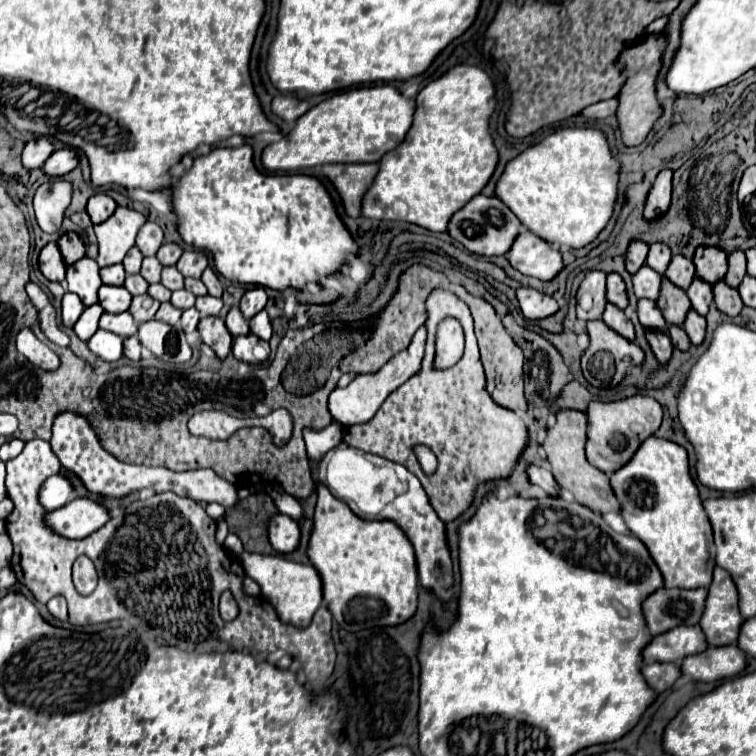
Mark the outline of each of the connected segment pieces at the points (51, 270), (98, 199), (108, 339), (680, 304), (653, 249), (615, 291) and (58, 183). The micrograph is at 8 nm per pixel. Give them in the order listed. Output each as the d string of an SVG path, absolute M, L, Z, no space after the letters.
M49 242L41 254L39 254L39 270L43 276L51 282L63 282L65 280L65 262L57 248L57 242Z
M95 194L87 202L87 214L91 216L93 224L101 224L101 220L109 218L115 212L115 208L117 208L115 200L109 198L107 194Z
M97 330L87 340L87 346L95 356L109 360L109 362L119 360L121 354L123 354L123 338L113 334L113 332L107 332L107 330Z
M665 278L665 284L661 284L661 296L657 298L657 308L661 308L661 314L669 324L681 326L691 304L685 292Z
M649 244L646 264L653 270L664 274L671 260L671 250L667 244Z
M609 272L607 274L607 300L615 304L617 308L627 306L627 294L625 294L625 282L619 274Z
M57 178L51 182L45 182L37 188L33 198L35 218L43 232L53 234L61 228L63 214L71 202L71 184Z

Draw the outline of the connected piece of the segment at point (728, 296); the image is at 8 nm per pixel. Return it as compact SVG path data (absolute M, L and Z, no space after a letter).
M723 280L713 284L713 302L727 316L737 316L739 310L743 308L739 292L735 288L729 288Z

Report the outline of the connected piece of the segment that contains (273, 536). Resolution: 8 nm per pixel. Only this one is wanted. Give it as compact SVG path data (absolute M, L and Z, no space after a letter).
M285 514L271 516L271 520L267 524L267 534L269 534L271 546L281 554L293 552L299 544L299 538L301 538L297 522Z

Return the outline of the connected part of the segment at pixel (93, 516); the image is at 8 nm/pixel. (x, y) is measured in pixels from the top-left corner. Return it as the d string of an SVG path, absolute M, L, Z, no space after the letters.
M89 498L71 500L67 506L48 512L46 524L61 538L79 540L99 530L109 520L107 510Z

